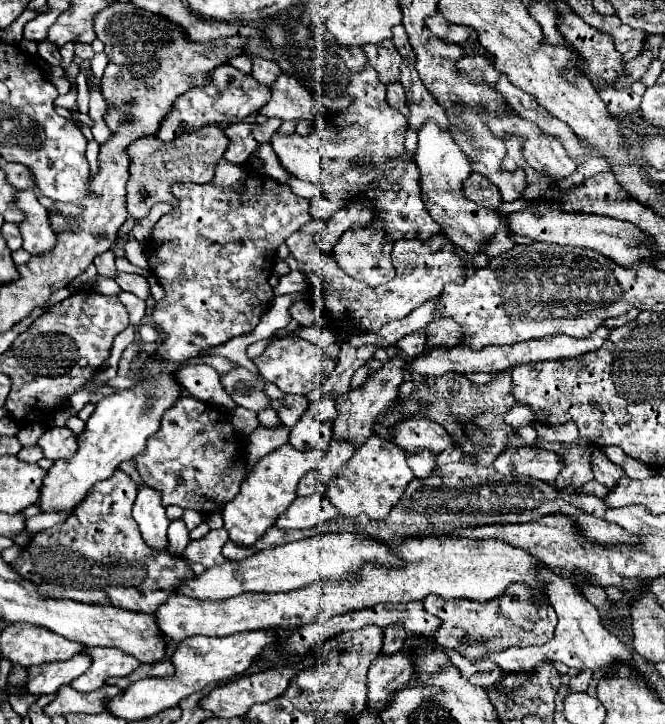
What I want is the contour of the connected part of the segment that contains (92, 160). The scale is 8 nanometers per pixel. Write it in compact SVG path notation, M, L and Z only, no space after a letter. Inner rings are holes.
M92 140L88 142L85 156L90 165L91 177L95 176L99 170L98 154L99 154L99 145L96 143L96 141Z

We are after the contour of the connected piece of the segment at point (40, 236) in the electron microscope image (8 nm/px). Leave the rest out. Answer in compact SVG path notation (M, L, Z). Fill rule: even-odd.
M17 190L15 192L17 206L27 214L25 222L21 222L23 248L31 256L45 256L55 248L55 232L47 220L47 210L39 204L37 194L33 190Z

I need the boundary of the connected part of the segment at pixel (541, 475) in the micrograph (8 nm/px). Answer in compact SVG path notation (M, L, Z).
M520 444L516 447L508 446L505 452L495 459L493 466L502 475L515 472L553 484L565 468L565 460L557 452Z

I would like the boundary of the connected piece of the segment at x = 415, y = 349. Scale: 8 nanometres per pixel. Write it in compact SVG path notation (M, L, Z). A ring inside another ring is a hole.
M425 328L423 332L411 332L409 336L403 336L397 344L397 350L405 352L407 356L421 356L421 352L425 352Z

